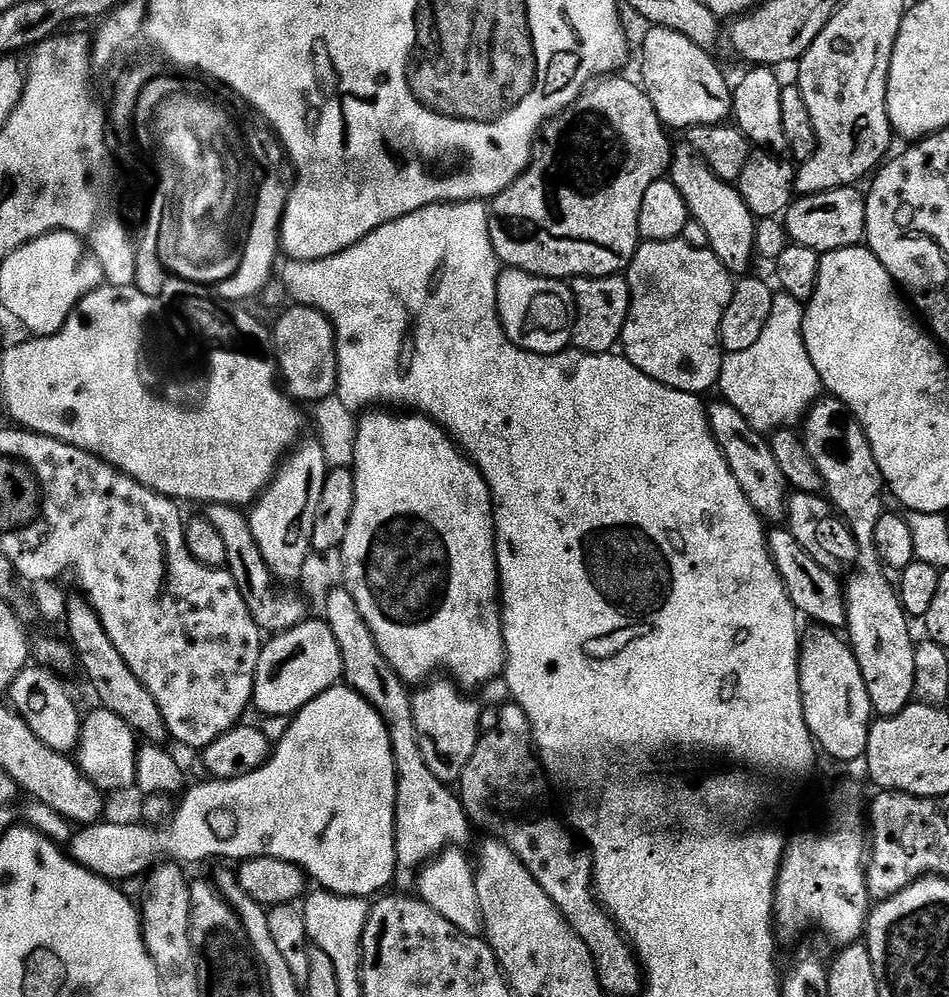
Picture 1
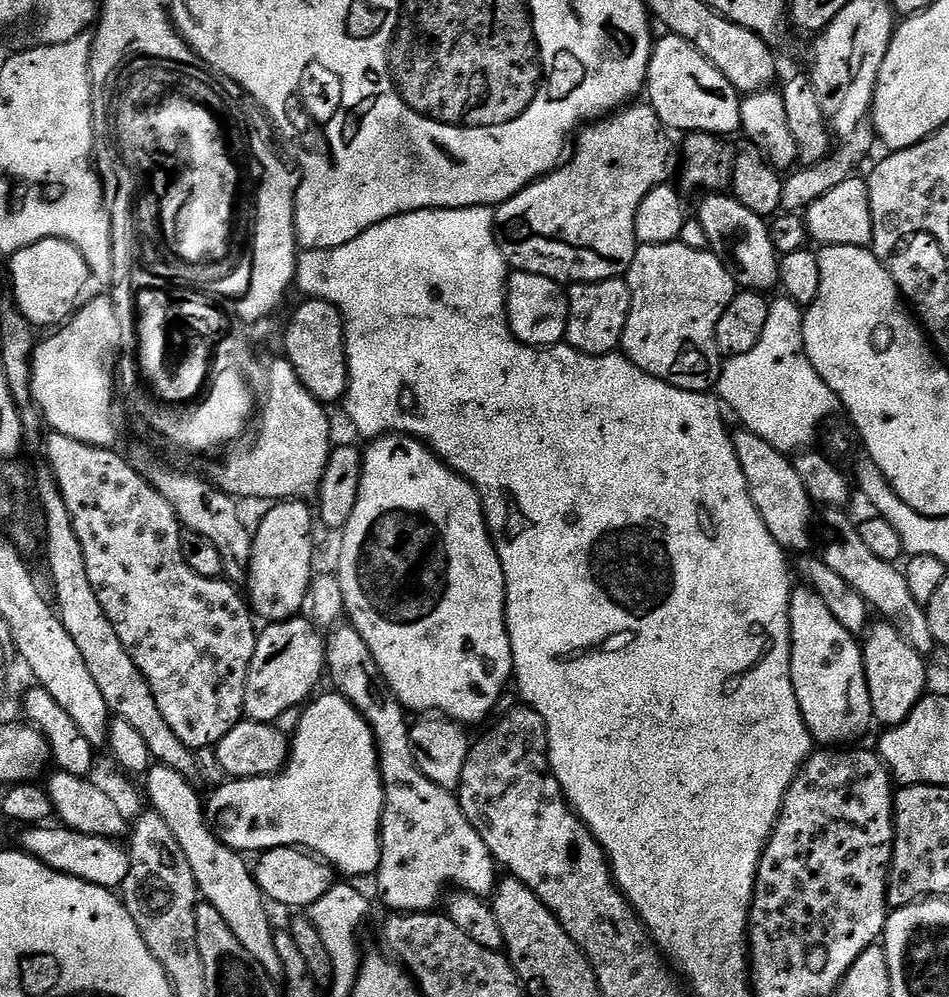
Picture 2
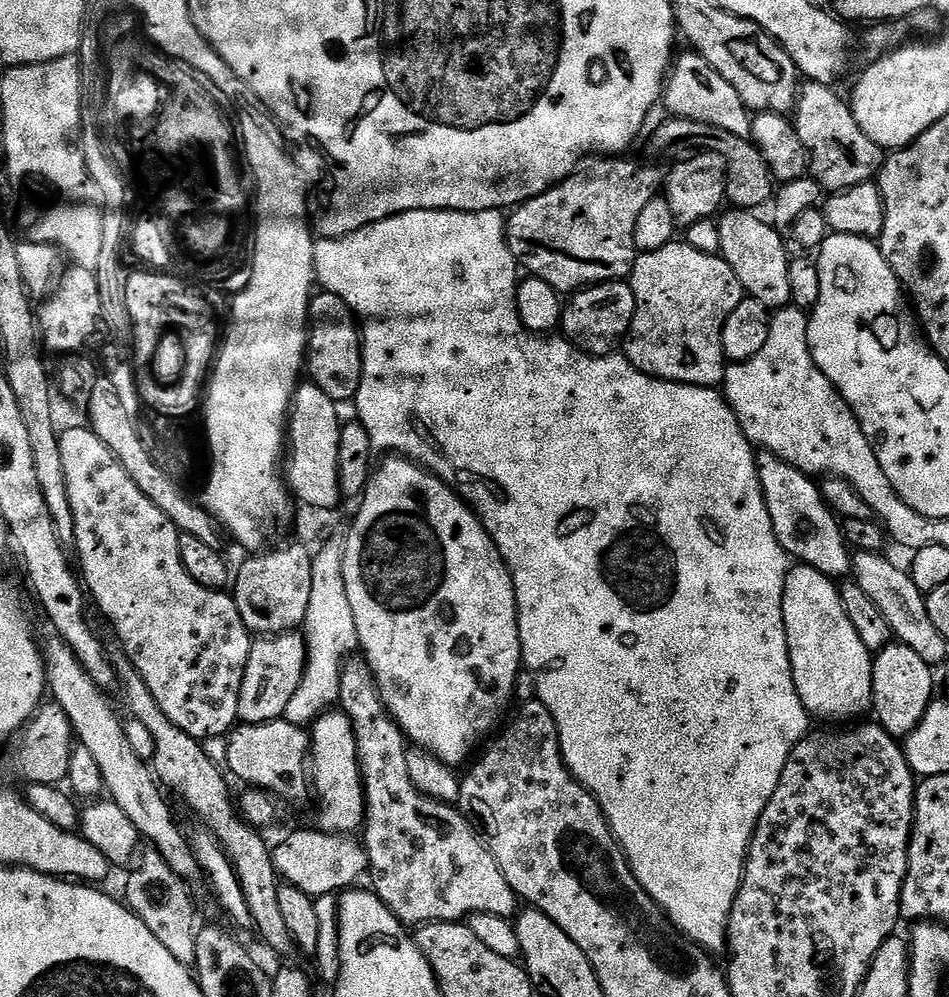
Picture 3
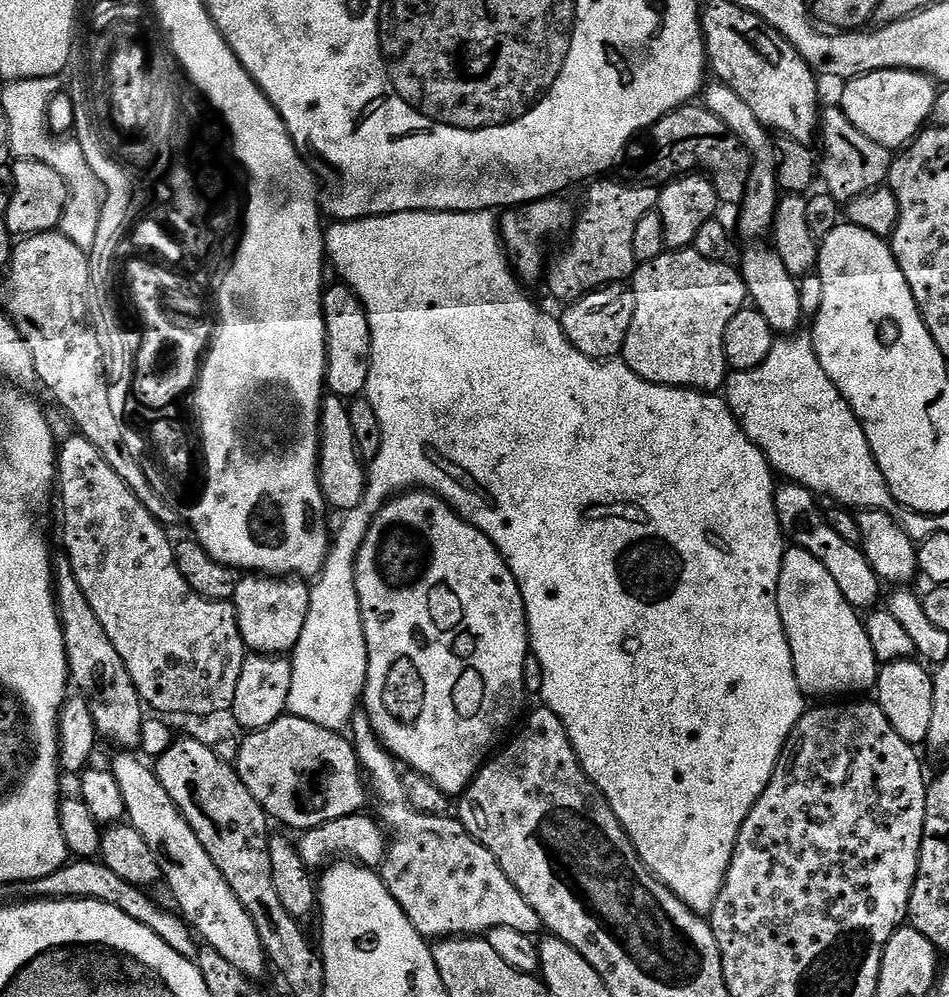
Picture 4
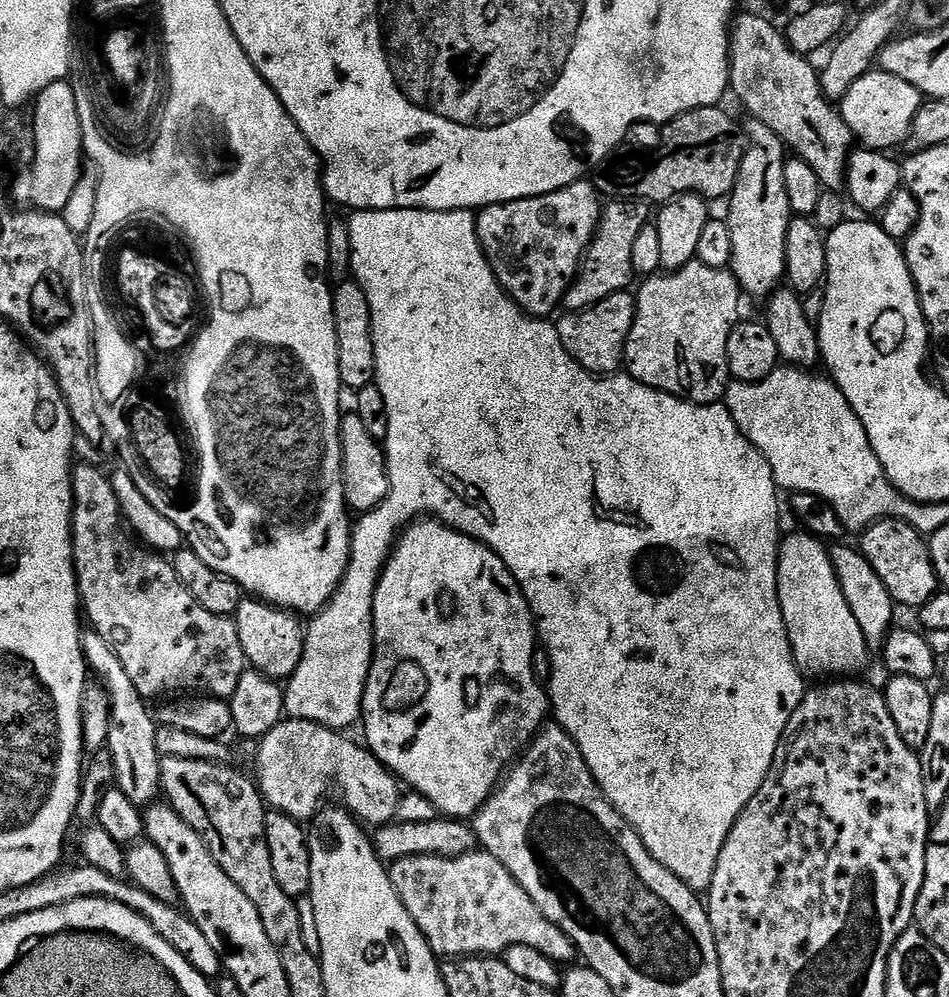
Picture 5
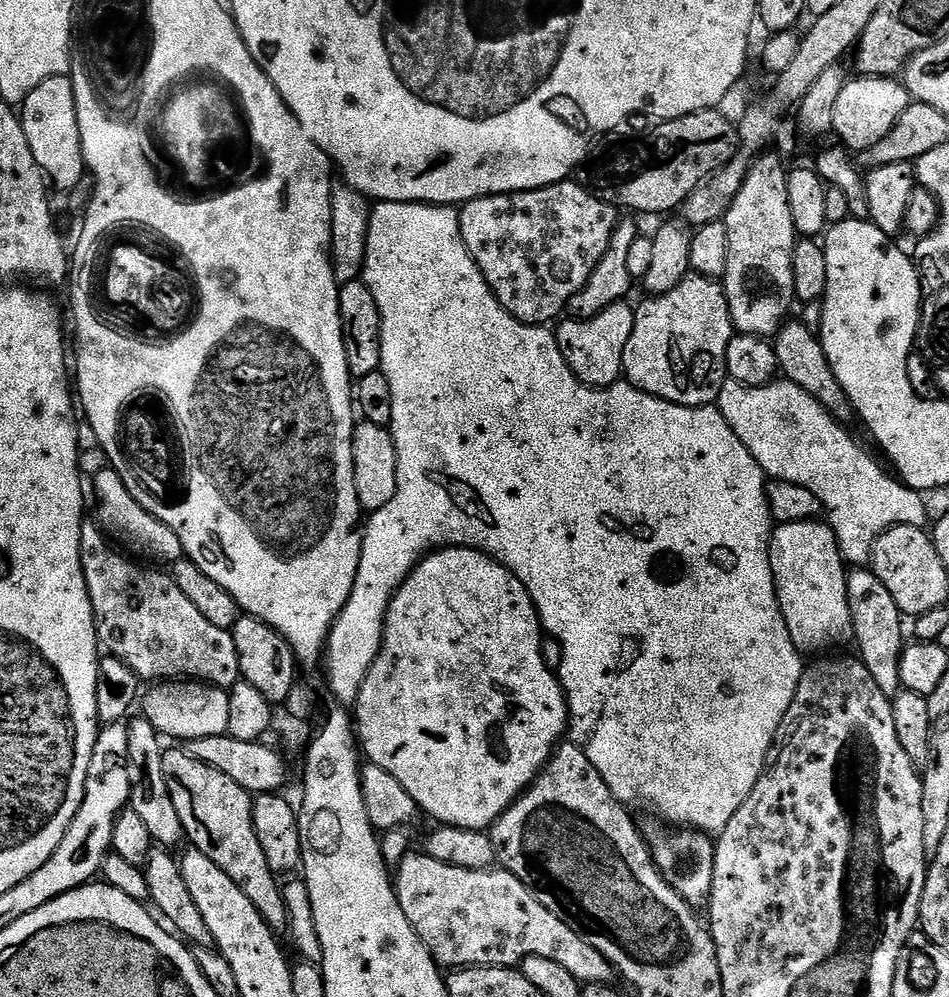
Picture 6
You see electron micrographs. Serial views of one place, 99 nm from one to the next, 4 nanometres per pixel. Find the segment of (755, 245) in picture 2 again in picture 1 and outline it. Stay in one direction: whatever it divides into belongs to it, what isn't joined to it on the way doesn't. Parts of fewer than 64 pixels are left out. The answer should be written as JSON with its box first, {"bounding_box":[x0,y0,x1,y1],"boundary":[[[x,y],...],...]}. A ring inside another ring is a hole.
{"bounding_box":[670,142,757,273],"boundary":[[[687,142],[675,145],[670,179],[674,186],[678,186],[678,194],[682,194],[686,202],[689,217],[696,220],[698,226],[702,226],[702,230],[706,230],[708,247],[712,249],[712,253],[726,265],[729,272],[747,273],[756,256],[754,234],[757,217],[753,216],[746,206],[746,202],[740,196],[739,187],[727,180],[720,180],[718,174],[710,170],[708,163]]]}

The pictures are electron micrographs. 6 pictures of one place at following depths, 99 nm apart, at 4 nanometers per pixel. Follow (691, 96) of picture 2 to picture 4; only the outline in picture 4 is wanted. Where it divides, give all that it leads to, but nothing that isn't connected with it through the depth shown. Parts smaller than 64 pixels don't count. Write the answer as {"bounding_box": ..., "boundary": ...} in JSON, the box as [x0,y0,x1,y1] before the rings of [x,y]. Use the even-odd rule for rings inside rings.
{"bounding_box":[703,82,782,242],"boundary":[[[712,82],[703,89],[703,107],[709,108],[739,140],[744,143],[745,149],[750,153],[750,163],[748,165],[748,181],[744,190],[744,198],[738,205],[740,211],[740,232],[748,239],[748,242],[756,242],[767,237],[772,230],[772,223],[776,217],[776,207],[782,195],[776,187],[776,149],[777,145],[772,144],[773,133],[764,127],[758,118],[754,118],[754,110],[730,90],[730,86],[719,82]],[[712,84],[712,85],[711,85]],[[764,236],[764,237],[760,237]]]}

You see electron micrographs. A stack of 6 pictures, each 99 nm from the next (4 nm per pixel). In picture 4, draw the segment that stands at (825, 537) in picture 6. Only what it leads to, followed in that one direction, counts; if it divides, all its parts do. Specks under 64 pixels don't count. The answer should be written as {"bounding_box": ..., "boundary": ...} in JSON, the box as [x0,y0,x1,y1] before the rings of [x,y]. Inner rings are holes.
{"bounding_box":[778,546,878,698],"boundary":[[[795,546],[789,547],[780,557],[780,573],[778,574],[778,614],[782,614],[782,626],[786,630],[786,638],[790,642],[790,654],[794,658],[794,674],[798,678],[800,688],[804,691],[805,697],[824,696],[820,698],[840,698],[843,692],[860,692],[856,694],[864,694],[867,690],[875,689],[876,677],[878,675],[878,665],[874,658],[874,649],[870,646],[870,638],[864,629],[864,620],[861,613],[857,609],[850,606],[850,602],[846,602],[846,598],[842,598],[842,590],[838,590],[838,585],[834,583],[833,576],[826,570],[826,566],[822,566],[822,562],[818,562],[818,558],[814,558],[814,554],[806,554],[806,550]]]}

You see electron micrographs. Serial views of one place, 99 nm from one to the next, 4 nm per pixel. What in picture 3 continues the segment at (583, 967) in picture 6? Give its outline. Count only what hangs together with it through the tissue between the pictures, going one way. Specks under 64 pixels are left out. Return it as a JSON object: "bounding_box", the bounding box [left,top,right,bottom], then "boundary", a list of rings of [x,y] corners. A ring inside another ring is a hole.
{"bounding_box":[338,658,518,926],"boundary":[[[349,658],[344,662],[344,668],[340,671],[340,699],[338,701],[339,711],[347,716],[350,726],[354,730],[356,739],[356,753],[358,754],[358,766],[360,775],[364,781],[364,826],[362,829],[362,843],[368,851],[368,872],[372,876],[371,887],[376,897],[381,900],[391,912],[394,913],[405,926],[419,926],[421,924],[455,924],[467,921],[478,914],[498,914],[499,916],[515,917],[518,912],[518,897],[510,882],[502,874],[498,862],[490,854],[490,850],[484,845],[475,828],[468,823],[468,820],[451,804],[439,804],[428,796],[422,796],[420,791],[410,782],[410,774],[406,770],[406,754],[410,747],[403,730],[396,725],[386,706],[380,697],[380,691],[376,685],[374,674],[370,670],[367,660],[363,658]]]}

